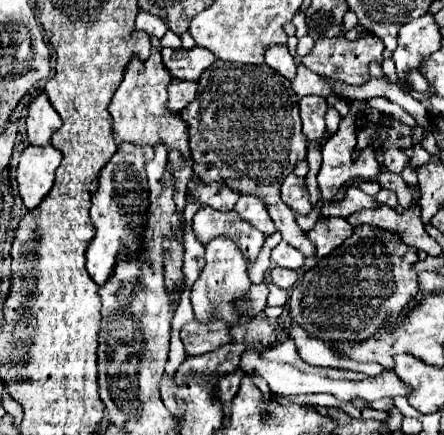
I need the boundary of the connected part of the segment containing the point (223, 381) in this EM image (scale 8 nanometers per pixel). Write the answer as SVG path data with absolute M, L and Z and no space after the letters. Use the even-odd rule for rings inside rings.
M238 368L232 374L226 374L226 376L220 378L220 382L218 382L218 396L220 396L220 402L224 406L224 412L230 412L230 400L236 396L242 376L244 376L244 372Z

